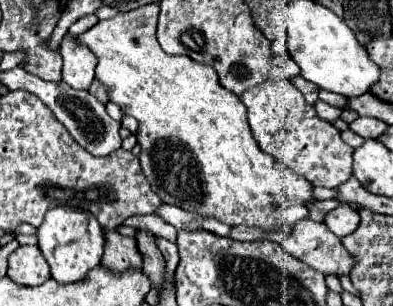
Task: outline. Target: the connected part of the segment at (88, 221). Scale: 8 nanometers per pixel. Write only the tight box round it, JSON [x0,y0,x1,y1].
[36,207,104,285]

